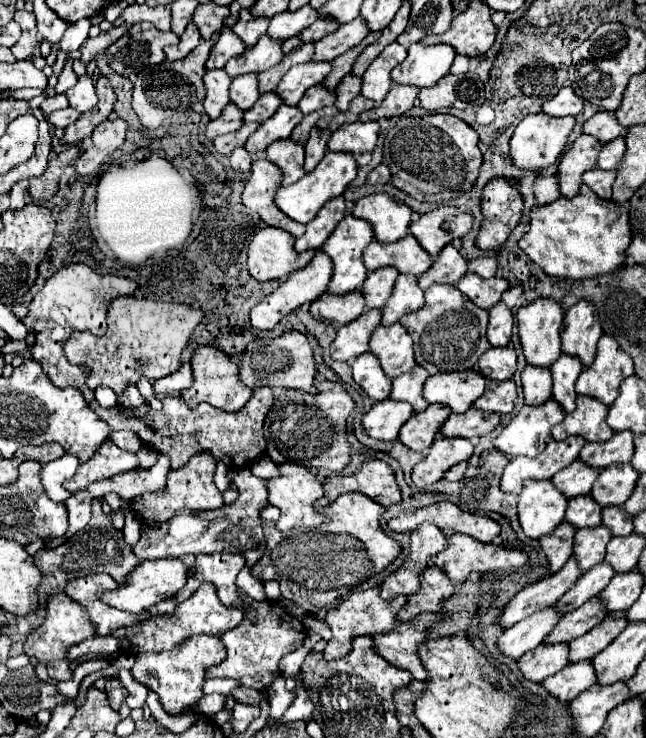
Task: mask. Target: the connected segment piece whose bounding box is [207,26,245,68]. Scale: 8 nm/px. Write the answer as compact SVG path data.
M223 26L221 36L209 54L207 68L223 68L229 58L239 56L243 50L245 50L245 44L237 36L233 36L233 30L229 26Z

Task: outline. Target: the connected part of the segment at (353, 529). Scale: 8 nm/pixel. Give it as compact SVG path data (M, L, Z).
M351 492L339 496L321 512L331 520L313 530L279 532L273 522L263 522L267 550L261 564L257 564L257 572L251 572L263 582L277 580L283 598L297 602L305 612L313 614L339 604L351 592L351 586L381 574L401 554L401 546L381 528L385 508L371 498Z

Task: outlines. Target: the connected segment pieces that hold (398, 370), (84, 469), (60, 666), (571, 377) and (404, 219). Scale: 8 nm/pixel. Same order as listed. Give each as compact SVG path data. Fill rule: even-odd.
M399 322L393 326L379 326L369 340L369 348L379 358L389 378L397 378L417 364L413 354L413 340Z
M107 440L99 450L97 456L93 456L93 460L81 464L75 472L73 478L65 480L63 486L69 492L77 492L89 486L89 482L101 482L101 480L109 480L117 474L129 472L139 468L139 458L135 452L127 452L121 450L119 446L115 446L111 440Z
M57 594L53 596L53 600L49 600L47 604L47 618L45 622L35 628L31 632L31 636L27 638L25 642L25 654L27 656L35 656L41 664L47 666L47 674L53 678L53 680L71 680L73 676L73 670L71 670L71 662L67 658L67 652L71 646L87 640L87 638L93 638L97 634L97 628L95 624L89 622L89 614L87 610L73 602L69 596L65 594Z
M565 352L551 366L553 374L553 398L561 404L565 412L575 410L575 380L581 374L583 364L579 358L567 356Z
M371 194L361 198L351 214L371 222L379 242L395 242L407 236L413 210L389 194Z

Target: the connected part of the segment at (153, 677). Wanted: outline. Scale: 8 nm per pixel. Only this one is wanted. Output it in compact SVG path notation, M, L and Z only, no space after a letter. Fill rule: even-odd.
M193 636L183 644L183 648L175 648L173 652L137 654L131 674L137 682L159 694L159 700L167 714L179 714L181 710L199 704L199 700L203 698L203 682L207 668L223 662L225 656L227 652L219 636Z

